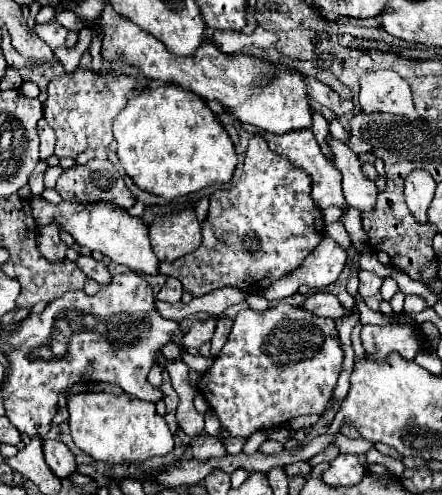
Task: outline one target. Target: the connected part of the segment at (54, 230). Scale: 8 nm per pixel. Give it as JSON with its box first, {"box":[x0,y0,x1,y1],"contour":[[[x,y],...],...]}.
{"box":[38,223,68,261],"contour":[[[50,223],[50,225],[44,225],[40,227],[38,231],[38,249],[40,253],[48,259],[48,261],[60,261],[66,257],[66,249],[68,245],[62,243],[60,239],[60,229],[56,223]]]}

